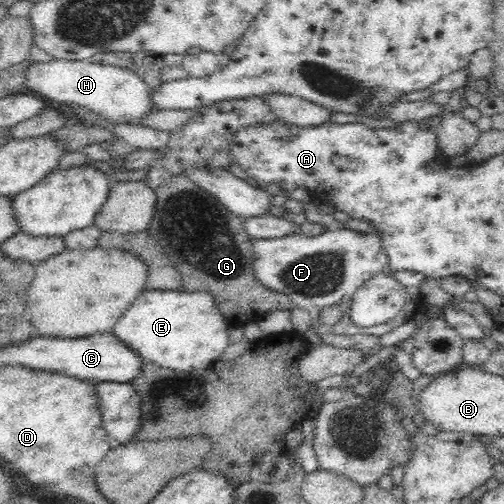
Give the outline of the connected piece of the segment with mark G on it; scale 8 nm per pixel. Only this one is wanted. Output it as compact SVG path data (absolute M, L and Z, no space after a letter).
M183 174L172 175L153 191L156 202L148 234L176 266L172 267L181 276L179 290L211 294L230 326L256 321L272 310L291 311L295 307L289 296L264 288L253 277L250 237L242 230L244 218L230 214L215 196L202 191Z

